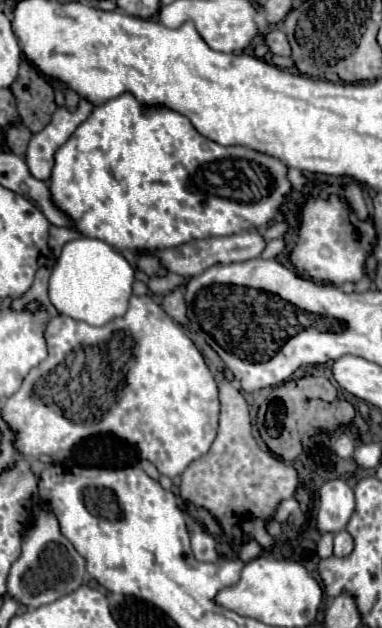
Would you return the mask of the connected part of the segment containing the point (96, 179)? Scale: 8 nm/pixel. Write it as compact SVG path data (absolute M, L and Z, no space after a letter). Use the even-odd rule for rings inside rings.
M130 93L94 107L78 131L54 153L50 199L70 215L80 235L106 241L114 251L168 249L190 239L222 237L248 229L264 229L290 195L286 165L246 147L222 147L202 137L187 117L158 107L142 107Z

